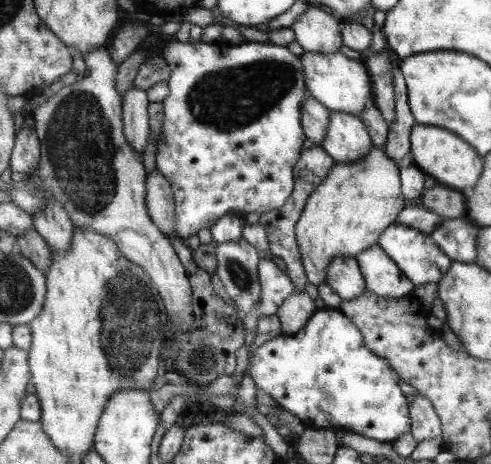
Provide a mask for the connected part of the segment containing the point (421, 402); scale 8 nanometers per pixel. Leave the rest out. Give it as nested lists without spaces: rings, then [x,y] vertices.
[[[418,392],[411,397],[410,414],[413,418],[413,429],[410,432],[418,443],[441,435],[438,415],[434,412],[430,401]]]

